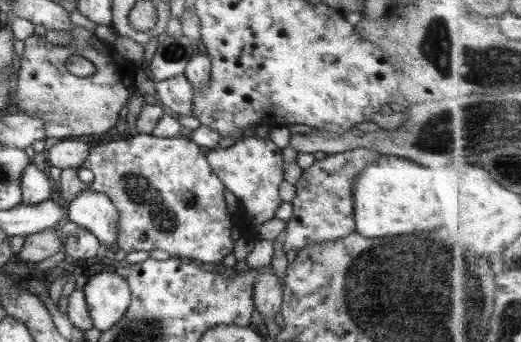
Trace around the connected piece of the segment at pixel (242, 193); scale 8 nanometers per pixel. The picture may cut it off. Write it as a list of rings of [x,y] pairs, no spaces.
[[[247,137],[227,148],[209,148],[205,159],[223,187],[231,191],[239,203],[237,221],[241,236],[257,235],[259,226],[275,217],[275,210],[282,202],[278,194],[279,183],[283,181],[281,150],[269,139]]]

